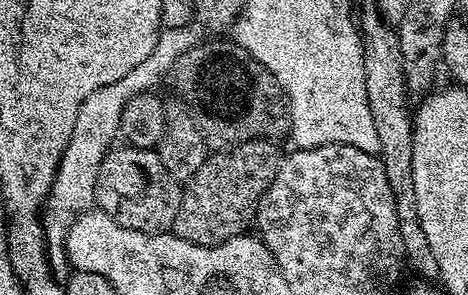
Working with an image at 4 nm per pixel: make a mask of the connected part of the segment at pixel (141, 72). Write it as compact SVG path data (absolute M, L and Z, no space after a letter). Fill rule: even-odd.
M189 25L182 29L161 30L158 41L154 45L154 53L142 61L126 77L118 77L110 85L102 85L94 89L82 101L78 109L78 117L74 117L74 133L70 133L70 141L60 158L60 164L56 170L56 176L52 182L52 188L48 194L48 201L42 211L42 222L44 225L44 237L48 240L48 262L52 264L52 270L56 273L67 272L70 264L66 244L68 242L68 231L72 223L84 211L93 208L96 202L96 182L98 181L98 169L102 161L113 150L114 144L120 135L120 118L122 109L126 109L126 101L130 97L141 95L144 91L152 91L160 83L160 78L171 72L172 66L196 44L201 42L202 35L195 31L195 26Z

